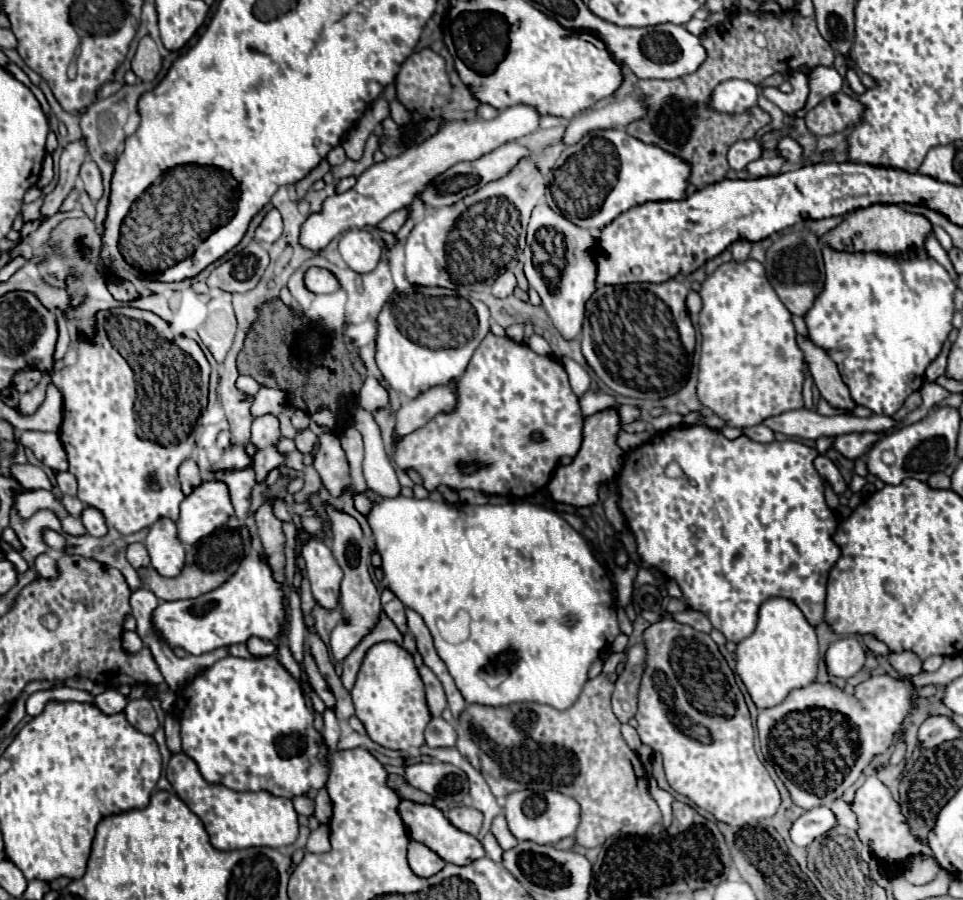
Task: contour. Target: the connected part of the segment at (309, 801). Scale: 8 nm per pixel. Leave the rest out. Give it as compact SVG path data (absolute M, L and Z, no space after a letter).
M301 795L297 799L293 799L293 807L299 815L305 815L305 817L311 817L315 813L315 801L313 801L313 795Z

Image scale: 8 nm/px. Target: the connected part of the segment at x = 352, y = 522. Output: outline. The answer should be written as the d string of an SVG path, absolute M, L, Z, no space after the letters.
M323 503L329 521L331 521L331 533L333 533L333 543L331 543L331 553L339 567L343 569L343 581L341 581L341 607L343 607L343 619L341 623L333 629L331 633L331 651L337 661L343 661L359 643L363 637L367 637L375 625L379 623L379 615L383 613L381 607L381 593L377 585L371 579L369 567L371 567L371 553L375 551L373 545L363 543L363 531L361 525L357 523L355 517L349 513L337 509L331 503Z

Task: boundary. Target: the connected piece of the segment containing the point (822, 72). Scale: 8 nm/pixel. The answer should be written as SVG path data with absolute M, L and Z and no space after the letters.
M817 67L809 73L809 85L811 85L809 87L811 93L809 93L805 111L813 109L821 99L839 93L841 85L843 85L843 77L831 67Z

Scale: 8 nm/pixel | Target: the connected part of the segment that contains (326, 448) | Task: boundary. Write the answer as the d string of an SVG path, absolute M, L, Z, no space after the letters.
M325 435L319 439L319 451L315 455L313 467L321 475L323 485L333 497L339 497L343 489L351 485L349 463L335 435Z

